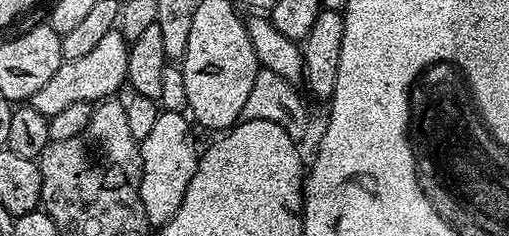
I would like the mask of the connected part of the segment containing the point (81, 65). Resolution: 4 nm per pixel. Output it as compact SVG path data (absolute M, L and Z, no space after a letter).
M117 28L108 32L108 36L101 38L96 48L92 48L92 52L79 56L76 60L62 61L56 72L49 77L48 82L30 97L29 105L49 119L56 116L56 112L68 108L68 104L81 102L97 104L103 100L113 99L117 95L114 93L121 86L127 85L129 51L130 43L122 37L122 33Z

